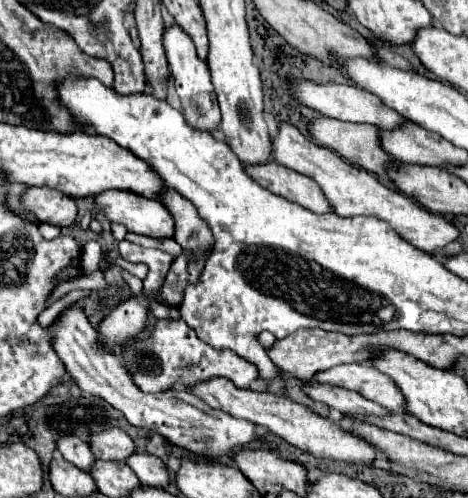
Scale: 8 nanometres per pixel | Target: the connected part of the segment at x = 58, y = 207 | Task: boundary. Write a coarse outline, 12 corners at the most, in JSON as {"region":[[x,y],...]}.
{"region":[[30,187],[24,207],[38,221],[70,227],[76,201],[50,187]]}

